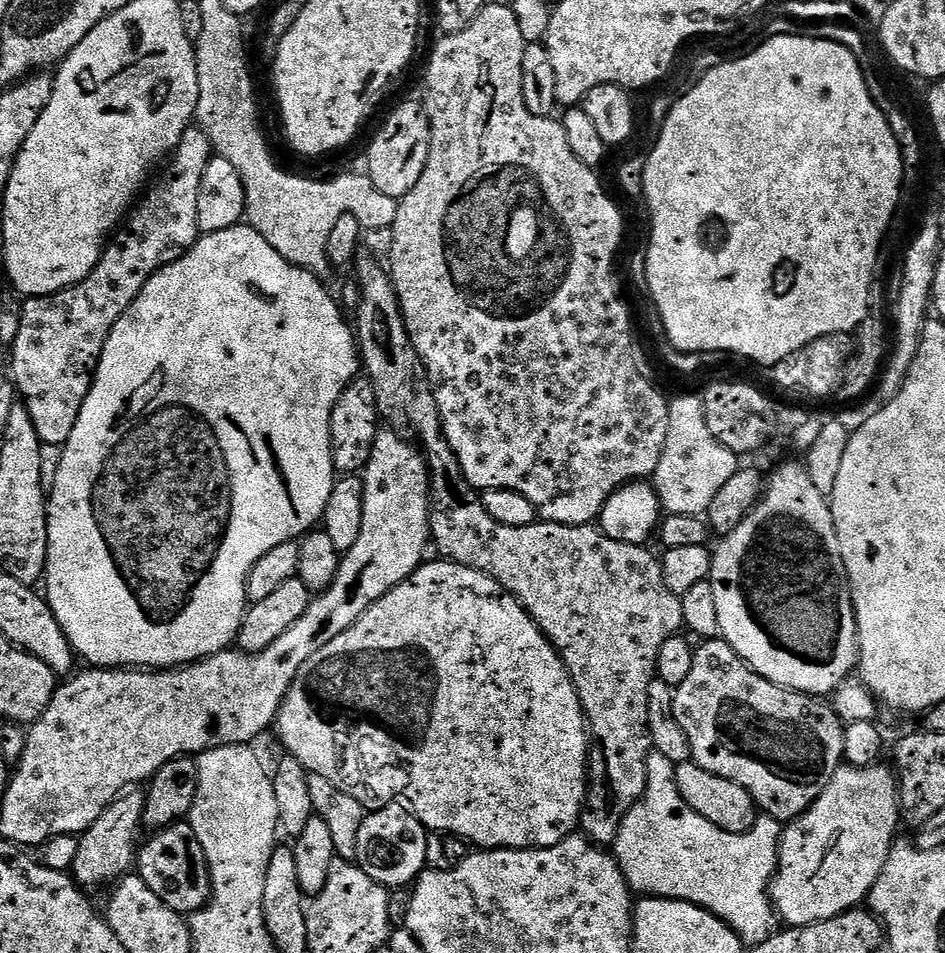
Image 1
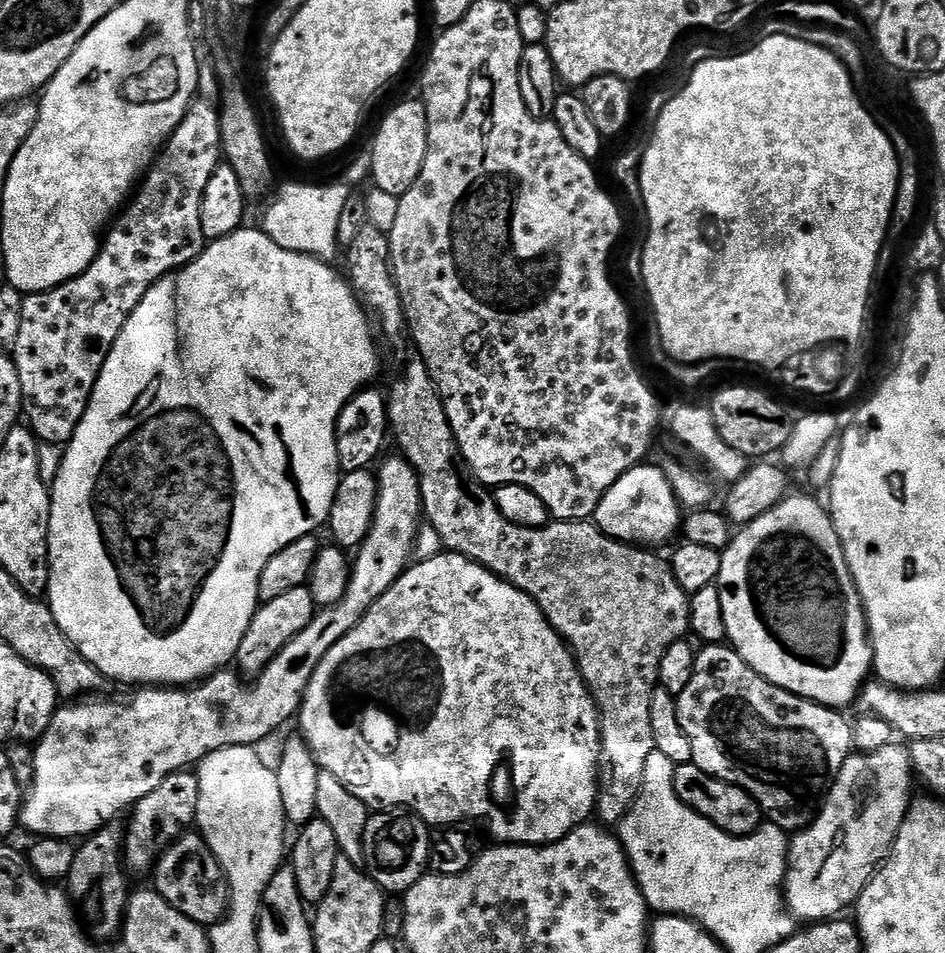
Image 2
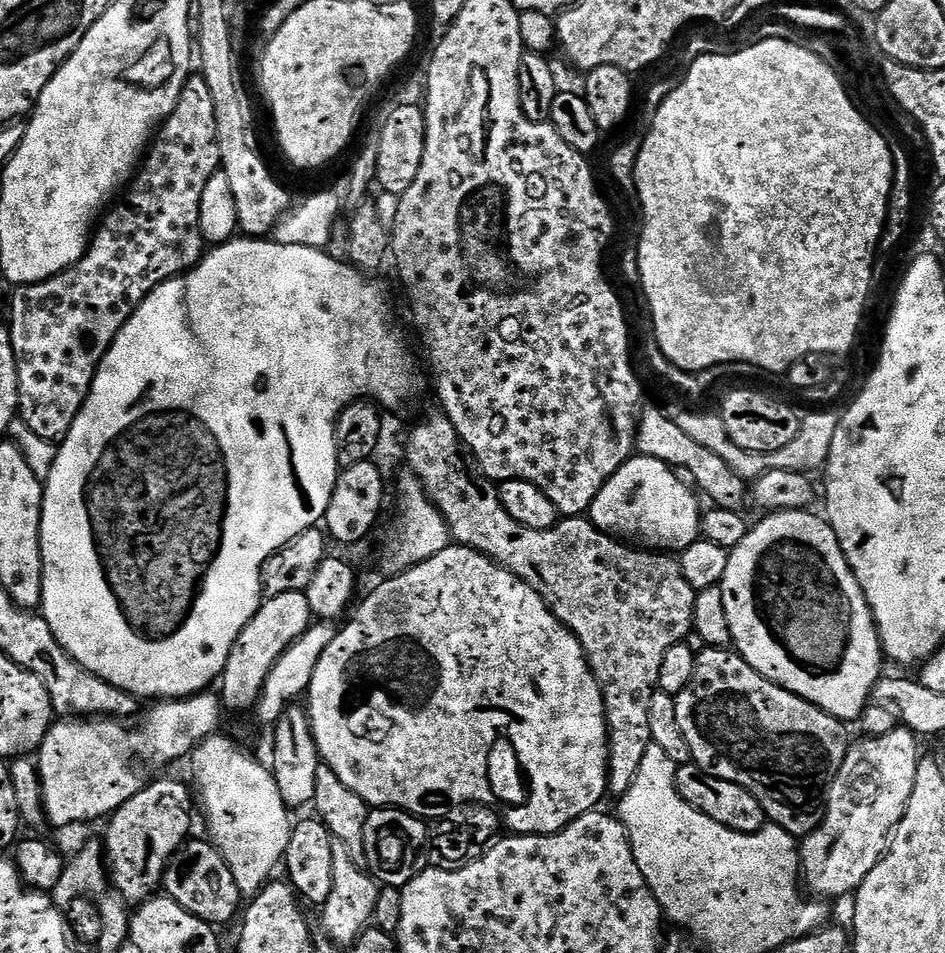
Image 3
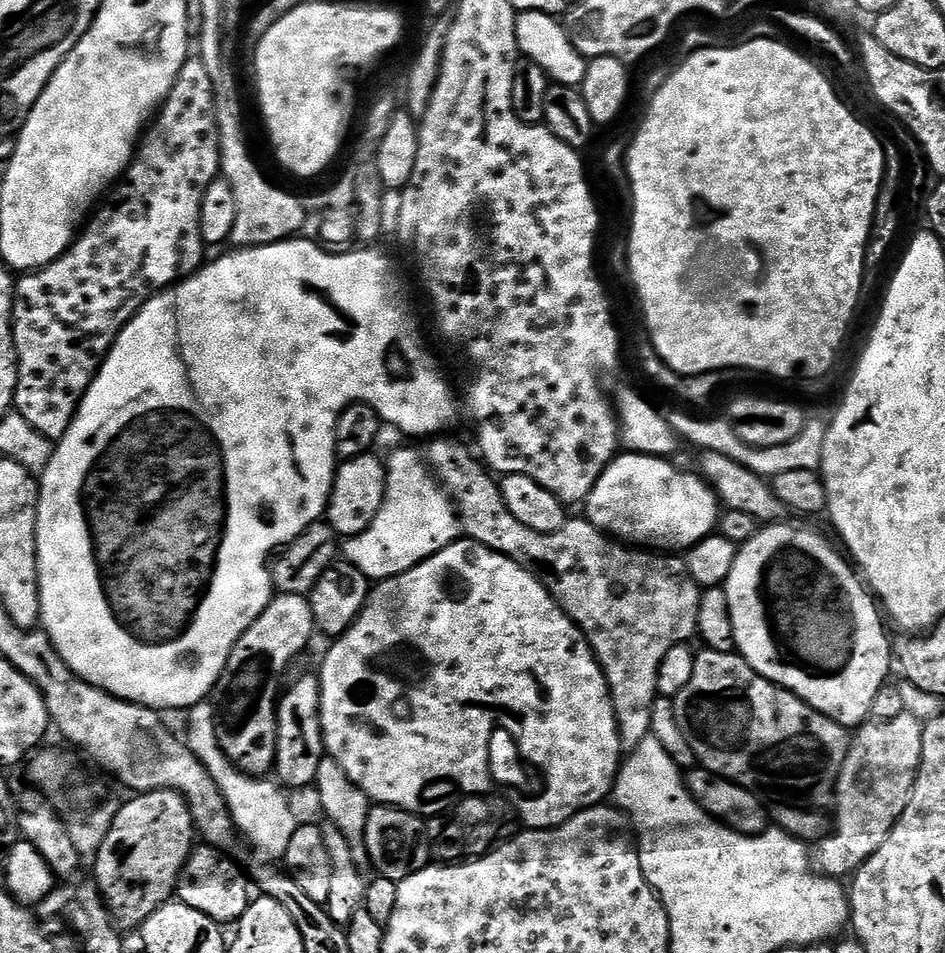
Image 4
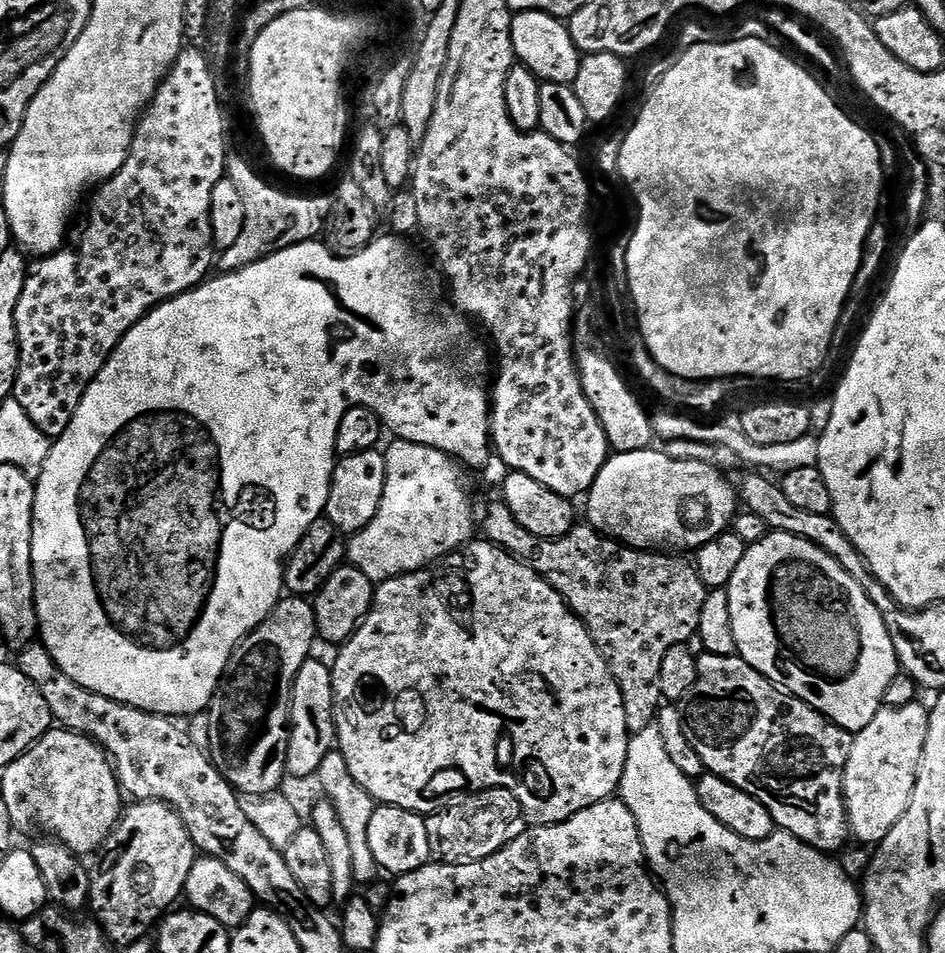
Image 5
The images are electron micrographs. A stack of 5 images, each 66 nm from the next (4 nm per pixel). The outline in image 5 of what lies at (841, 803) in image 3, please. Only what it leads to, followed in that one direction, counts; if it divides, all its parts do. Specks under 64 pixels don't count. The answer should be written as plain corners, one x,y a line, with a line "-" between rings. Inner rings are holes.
923,703
907,704
890,708
881,707
874,718
870,718
870,726
855,733
850,746
850,758
844,771
844,805
848,811
848,826
853,837
856,836
864,844
879,845
880,841
894,830
898,818
906,814
906,806
910,806
910,798
914,794
914,786
918,782
918,770
922,762
922,750
926,746
928,733
928,708

